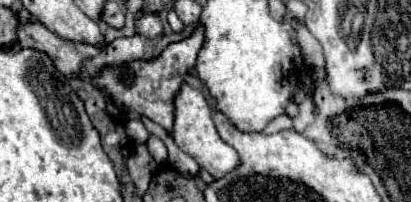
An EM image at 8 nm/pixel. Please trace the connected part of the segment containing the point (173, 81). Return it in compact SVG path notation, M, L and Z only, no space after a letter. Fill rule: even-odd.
M199 26L193 36L173 44L173 48L165 48L159 58L155 60L133 60L125 62L119 66L105 66L101 72L93 78L95 86L109 96L115 104L123 106L125 110L137 112L139 116L147 116L149 120L157 122L165 130L171 130L173 124L173 104L171 100L175 98L175 92L179 92L183 84L183 76L193 70L197 52L203 44L203 28Z

